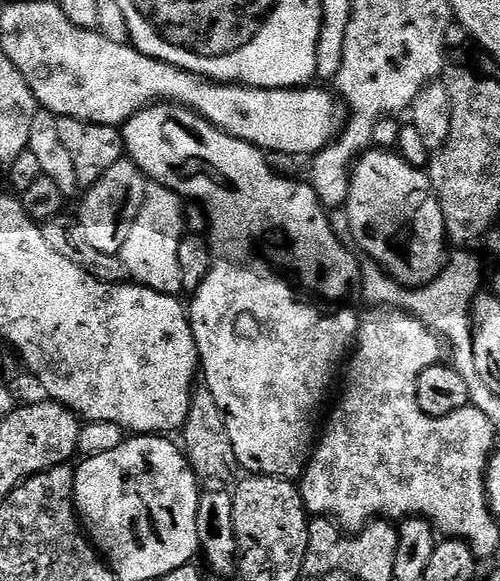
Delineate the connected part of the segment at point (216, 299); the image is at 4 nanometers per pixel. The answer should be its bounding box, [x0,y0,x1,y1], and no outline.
[122,102,362,478]

